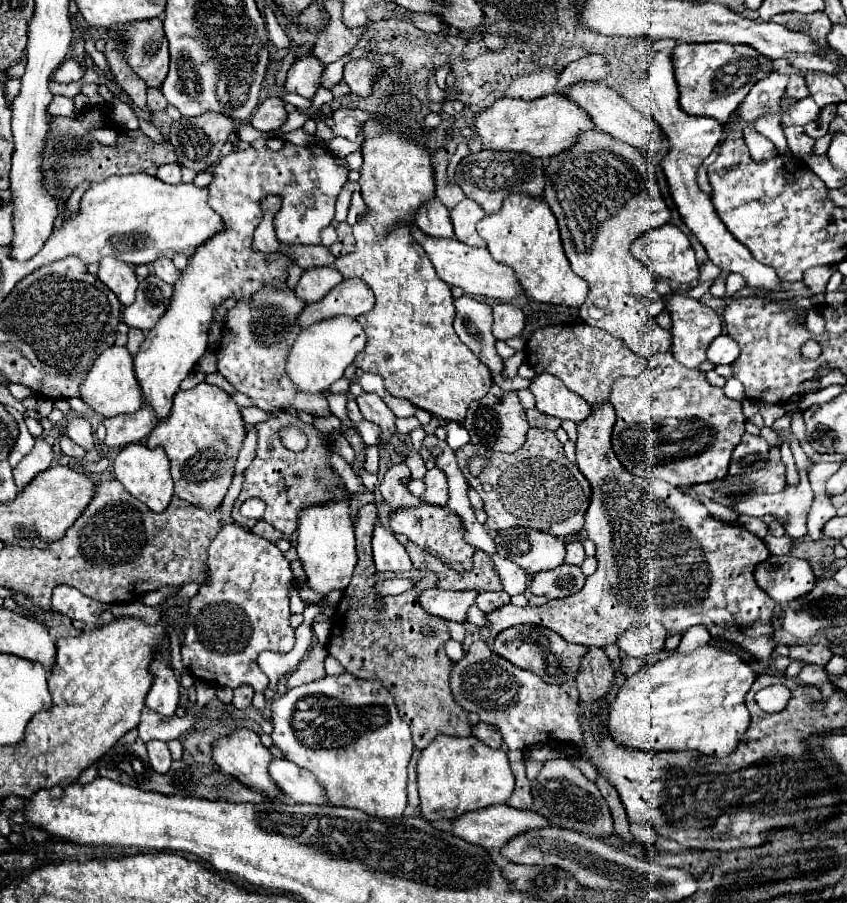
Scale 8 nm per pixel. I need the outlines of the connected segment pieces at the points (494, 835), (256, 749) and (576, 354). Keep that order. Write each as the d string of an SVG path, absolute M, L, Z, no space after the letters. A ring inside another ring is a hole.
M491 805L487 809L479 809L479 811L469 811L457 819L451 821L451 833L465 839L467 843L473 845L481 845L487 851L495 851L501 849L509 837L519 835L521 831L529 831L529 829L541 829L547 827L549 823L545 823L545 819L541 819L541 815L533 813L533 811L521 811L521 809L513 809L509 805Z
M235 729L233 733L229 735L223 735L219 737L215 743L213 743L213 761L217 763L217 767L221 771L225 771L225 775L233 775L237 779L241 779L247 787L253 787L255 791L261 791L263 795L267 797L279 797L281 791L277 789L277 785L269 779L269 759L273 759L273 755L269 753L267 747L261 745L259 741L259 735L249 731L249 729Z
M583 321L571 325L541 327L533 331L525 345L525 363L529 363L535 373L545 371L559 377L565 387L581 395L591 405L591 409L601 403L609 403L611 387L619 377L635 377L647 367L647 361L641 355L629 351L629 347L621 343L621 339L599 331L597 327L591 327ZM545 331L549 331L551 337Z

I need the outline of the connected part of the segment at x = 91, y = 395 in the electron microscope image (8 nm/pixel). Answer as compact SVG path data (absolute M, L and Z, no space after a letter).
M109 347L99 355L99 359L93 363L93 369L87 373L83 385L81 385L81 399L91 405L99 415L103 417L115 417L121 413L133 413L141 407L143 395L139 381L135 377L133 369L133 355L127 351L127 347Z

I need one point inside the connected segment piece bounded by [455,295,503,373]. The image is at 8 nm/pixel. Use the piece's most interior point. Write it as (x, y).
(473, 323)

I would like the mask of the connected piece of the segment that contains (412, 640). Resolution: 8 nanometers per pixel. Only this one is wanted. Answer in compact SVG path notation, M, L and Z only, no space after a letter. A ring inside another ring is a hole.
M377 503L361 507L355 519L359 561L353 571L353 579L335 609L333 633L327 643L327 651L347 669L347 673L361 679L377 679L391 691L399 707L399 715L411 725L411 735L417 749L427 747L437 735L469 737L471 727L467 723L467 713L455 703L449 691L451 661L443 649L443 643L449 639L449 631L443 619L425 613L417 603L417 595L425 587L413 585L409 591L395 597L377 597L371 589L377 579L399 577L395 573L381 573L373 565L371 535L375 523ZM425 627L433 629L431 637L421 631Z

